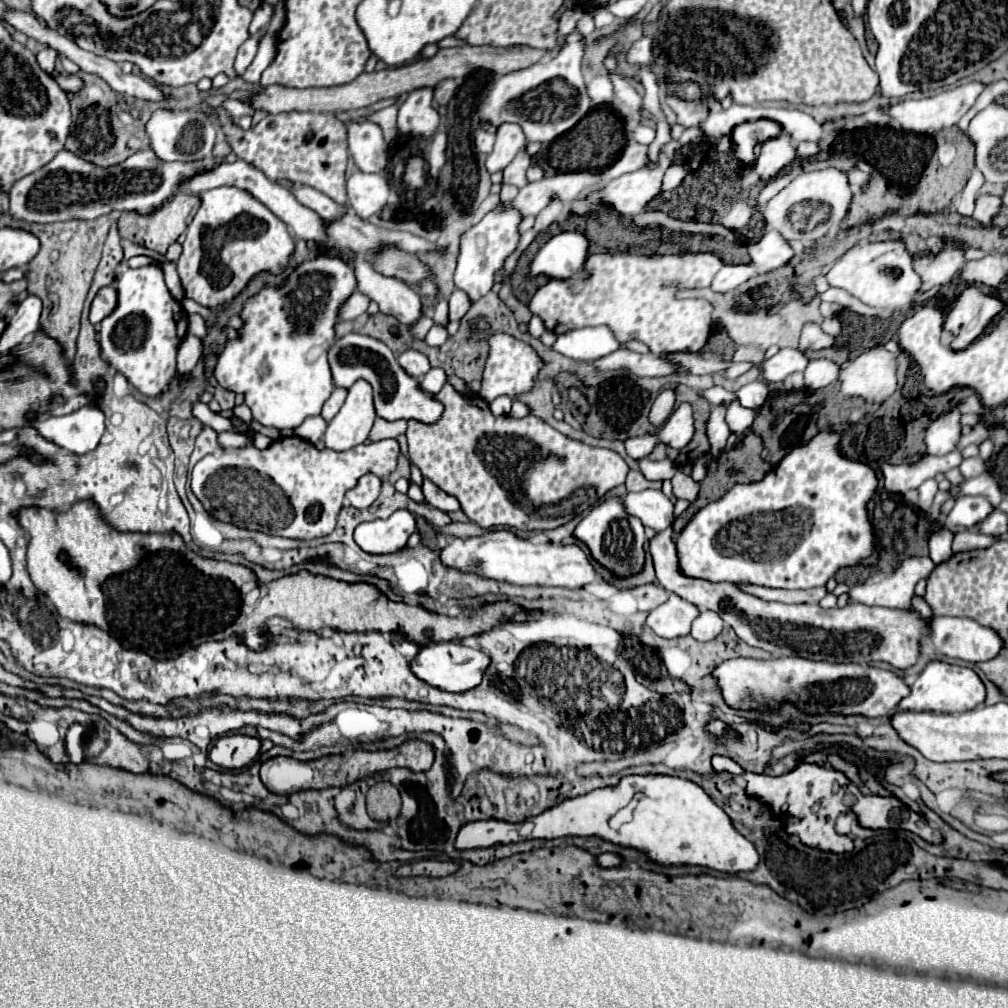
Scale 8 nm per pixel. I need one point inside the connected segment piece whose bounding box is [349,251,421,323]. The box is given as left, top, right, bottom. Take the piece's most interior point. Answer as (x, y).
(394, 296)

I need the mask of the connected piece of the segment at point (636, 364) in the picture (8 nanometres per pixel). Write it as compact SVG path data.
M619 349L607 357L597 359L595 367L601 371L629 369L631 373L641 377L665 377L665 375L675 375L681 371L679 365L675 365L673 361L667 361L663 355L655 355L655 353L641 355L627 349Z

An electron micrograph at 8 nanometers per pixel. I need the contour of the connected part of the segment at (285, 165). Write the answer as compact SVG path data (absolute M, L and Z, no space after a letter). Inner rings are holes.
M201 101L199 107L193 107L199 111L205 111L209 119L213 119L219 129L223 131L227 143L231 145L231 151L247 161L249 165L263 171L269 179L287 179L291 183L309 185L337 203L347 205L347 193L345 193L345 169L347 169L347 131L343 121L337 119L335 113L301 113L301 111L289 111L289 113L277 113L263 117L257 125L251 125L251 129L243 131L221 107L211 107L209 103Z

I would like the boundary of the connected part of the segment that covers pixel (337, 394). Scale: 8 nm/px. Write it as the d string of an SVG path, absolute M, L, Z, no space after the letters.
M333 389L331 397L323 405L323 419L325 421L331 421L335 417L335 413L341 409L341 405L345 401L345 395L347 395L347 389Z

